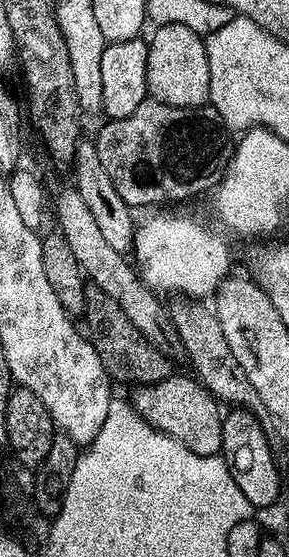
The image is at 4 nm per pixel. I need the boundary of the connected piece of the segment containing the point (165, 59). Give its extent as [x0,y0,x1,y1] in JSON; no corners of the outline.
[146,25,210,107]

